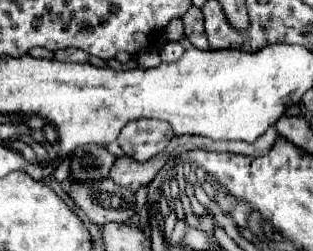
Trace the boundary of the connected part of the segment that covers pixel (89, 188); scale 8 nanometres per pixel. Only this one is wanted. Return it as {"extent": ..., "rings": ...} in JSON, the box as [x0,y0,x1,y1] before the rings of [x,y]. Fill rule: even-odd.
{"extent":[69,180,137,226],"rings":[[[113,180],[95,184],[71,182],[69,196],[85,212],[85,216],[99,226],[109,222],[127,224],[137,214],[135,192],[115,184]]]}

